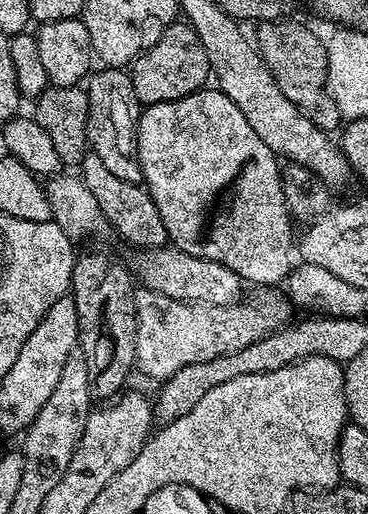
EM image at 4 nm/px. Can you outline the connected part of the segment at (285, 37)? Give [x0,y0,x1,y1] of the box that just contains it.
[255,20,343,132]

